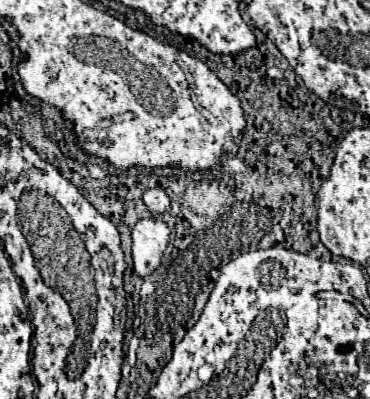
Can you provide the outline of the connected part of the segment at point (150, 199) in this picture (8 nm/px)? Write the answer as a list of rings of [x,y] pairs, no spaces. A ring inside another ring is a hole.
[[[153,188],[143,194],[143,204],[157,216],[169,210],[169,196],[165,194],[163,188]]]

